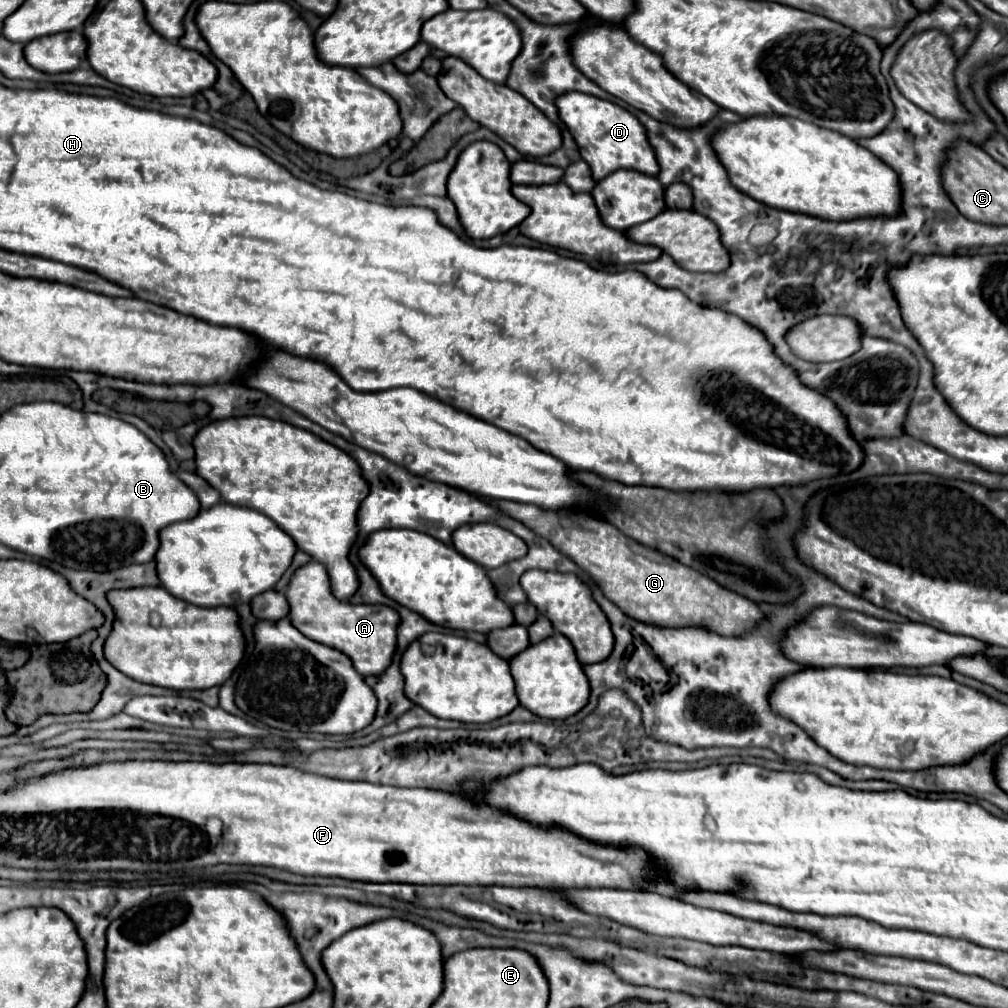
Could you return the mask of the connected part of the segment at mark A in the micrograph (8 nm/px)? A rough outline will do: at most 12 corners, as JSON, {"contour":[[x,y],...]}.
{"contour":[[311,560],[287,590],[293,626],[347,654],[361,676],[395,654],[399,614],[331,592]]}

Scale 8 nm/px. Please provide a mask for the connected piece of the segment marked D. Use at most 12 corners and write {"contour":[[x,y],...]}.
{"contour":[[559,96],[595,182],[619,168],[659,174],[645,126],[595,96]]}

